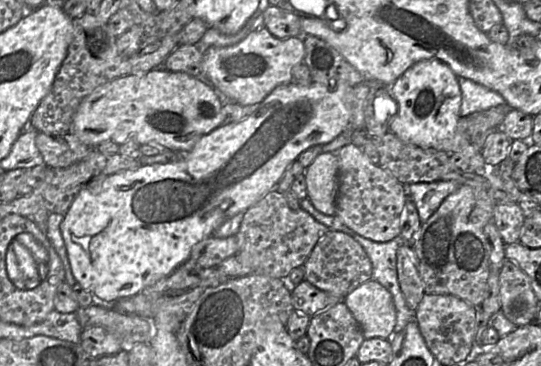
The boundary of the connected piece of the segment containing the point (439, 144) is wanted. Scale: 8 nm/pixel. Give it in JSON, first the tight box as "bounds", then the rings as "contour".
{"bounds":[388,59,485,174],"contour":[[[437,59],[419,61],[394,81],[389,89],[397,103],[397,112],[389,122],[388,131],[402,141],[421,148],[433,148],[448,154],[460,152],[467,159],[467,172],[482,174],[485,166],[482,150],[458,132],[461,90],[457,75],[447,64]]]}

